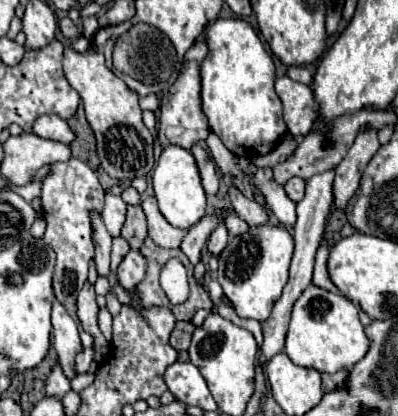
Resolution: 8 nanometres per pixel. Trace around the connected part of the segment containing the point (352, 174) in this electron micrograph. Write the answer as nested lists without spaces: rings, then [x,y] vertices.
[[[366,130],[358,134],[354,146],[348,150],[344,160],[334,168],[334,206],[336,210],[344,210],[350,198],[356,194],[360,186],[360,176],[372,156],[378,152],[380,144],[376,138],[376,130]]]

